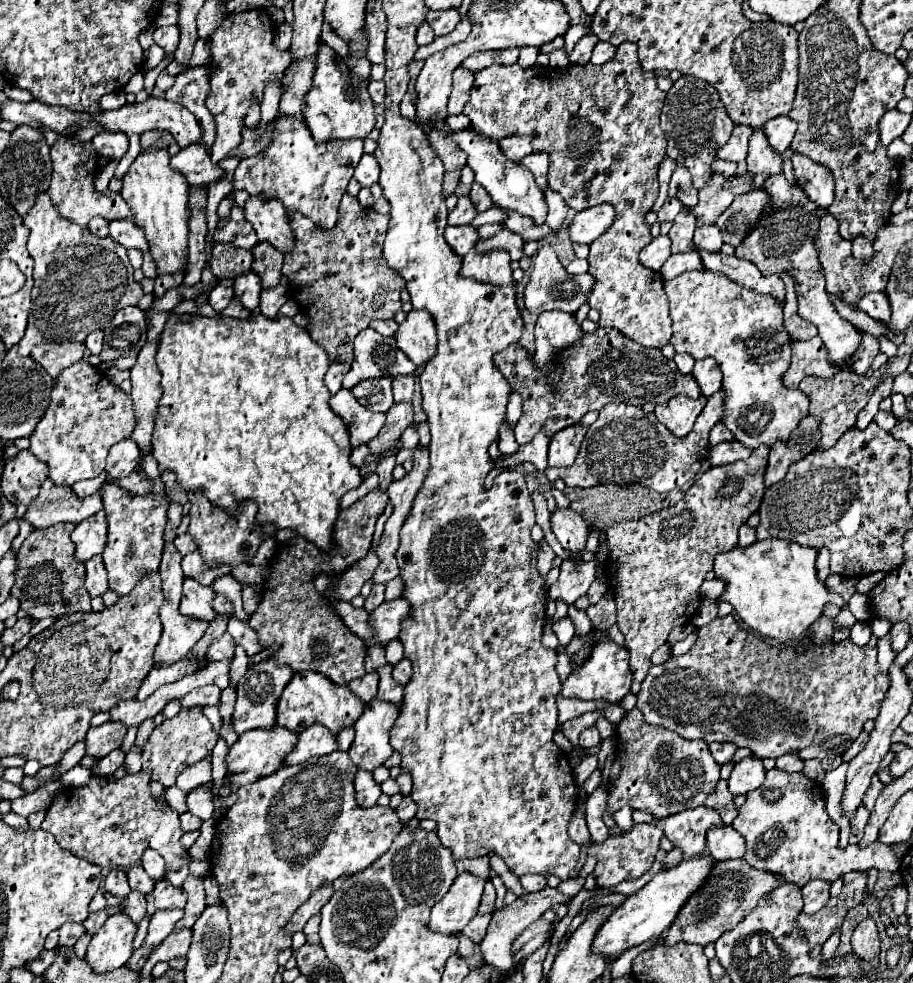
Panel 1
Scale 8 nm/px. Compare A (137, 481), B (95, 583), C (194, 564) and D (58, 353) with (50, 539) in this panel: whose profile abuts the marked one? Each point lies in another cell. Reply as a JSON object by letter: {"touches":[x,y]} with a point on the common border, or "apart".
{"A":"apart","B":{"touches":[84,582]},"C":"apart","D":"apart"}

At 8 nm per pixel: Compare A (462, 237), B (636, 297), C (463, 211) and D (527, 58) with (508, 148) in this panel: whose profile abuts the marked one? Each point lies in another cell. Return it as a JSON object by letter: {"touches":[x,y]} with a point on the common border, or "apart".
{"A":"apart","B":{"touches":[520,135]},"C":"apart","D":"apart"}

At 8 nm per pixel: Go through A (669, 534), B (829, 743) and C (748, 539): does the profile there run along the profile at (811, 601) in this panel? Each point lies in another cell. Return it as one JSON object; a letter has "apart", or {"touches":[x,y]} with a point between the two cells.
{"A":{"touches":[721,552]},"B":{"touches":[788,641]},"C":{"touches":[746,546]}}

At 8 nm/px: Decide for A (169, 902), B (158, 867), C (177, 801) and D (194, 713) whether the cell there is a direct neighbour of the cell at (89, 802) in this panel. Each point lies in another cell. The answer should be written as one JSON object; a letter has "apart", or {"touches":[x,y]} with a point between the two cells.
{"A":{"touches":[170,883]},"B":{"touches":[162,858]},"C":{"touches":[174,809]},"D":{"touches":[148,770]}}

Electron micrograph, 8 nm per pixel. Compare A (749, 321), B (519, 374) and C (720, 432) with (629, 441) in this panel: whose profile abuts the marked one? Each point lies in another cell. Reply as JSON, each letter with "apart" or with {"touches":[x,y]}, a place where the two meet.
{"A":{"touches":[724,403]},"B":{"touches":[619,402]},"C":{"touches":[710,431]}}

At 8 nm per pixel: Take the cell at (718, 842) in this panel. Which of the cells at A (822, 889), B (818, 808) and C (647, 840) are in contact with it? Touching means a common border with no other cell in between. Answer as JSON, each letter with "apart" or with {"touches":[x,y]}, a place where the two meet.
{"A":"apart","B":{"touches":[742,836]},"C":"apart"}

